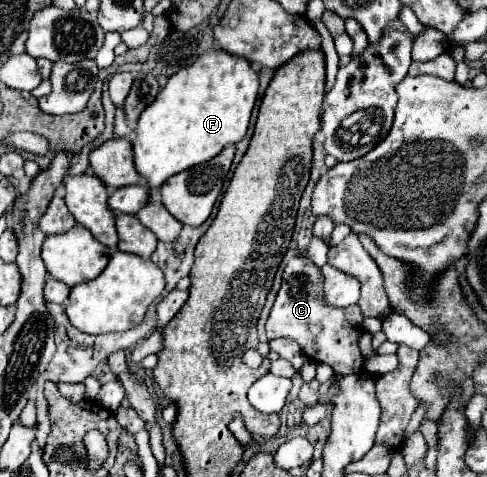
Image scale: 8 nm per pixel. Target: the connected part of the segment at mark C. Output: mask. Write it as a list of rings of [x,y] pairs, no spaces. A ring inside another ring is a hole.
[[[294,257],[282,275],[282,287],[266,323],[268,339],[290,337],[294,339],[306,357],[316,363],[330,365],[338,375],[358,373],[362,369],[362,353],[358,349],[358,335],[362,333],[362,313],[358,305],[346,309],[328,307],[322,301],[322,273],[306,257]]]

